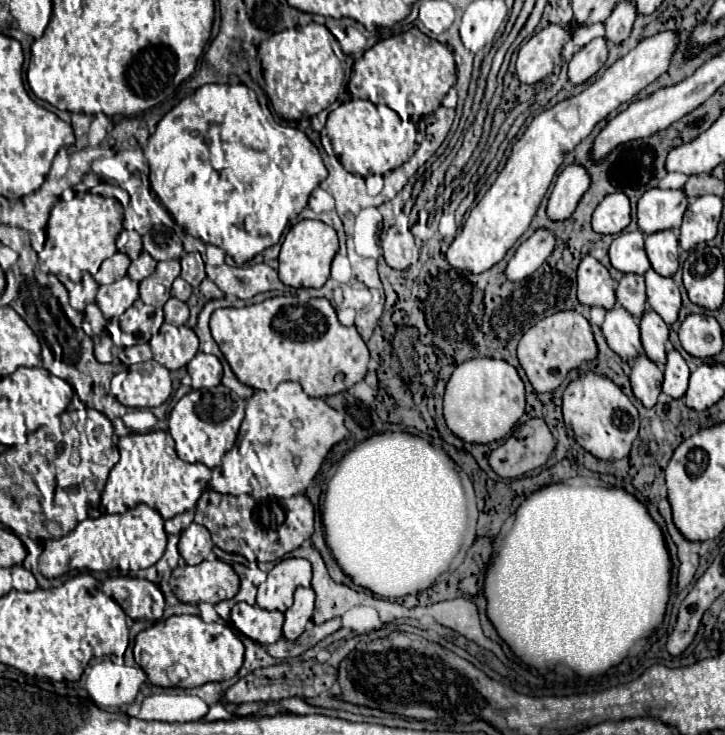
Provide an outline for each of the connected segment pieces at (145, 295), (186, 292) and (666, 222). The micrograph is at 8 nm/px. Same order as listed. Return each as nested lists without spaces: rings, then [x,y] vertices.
[[[149,276],[143,282],[139,282],[139,296],[141,296],[141,300],[145,304],[151,304],[151,306],[156,307],[163,307],[170,298],[169,292],[157,280],[157,276]]]
[[[177,278],[177,280],[172,284],[171,296],[175,296],[177,300],[187,302],[187,300],[189,300],[189,296],[191,296],[191,286],[189,286],[183,278]]]
[[[647,190],[637,204],[637,222],[645,234],[659,230],[679,230],[687,210],[687,194],[683,190]]]

